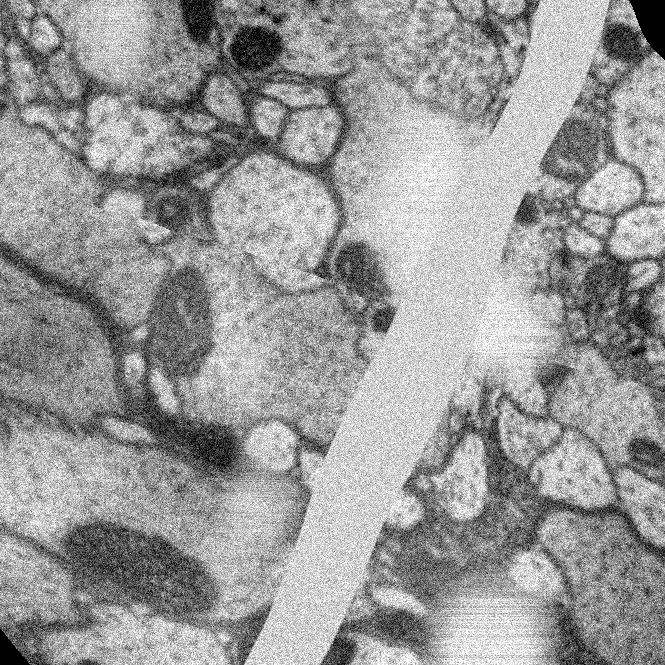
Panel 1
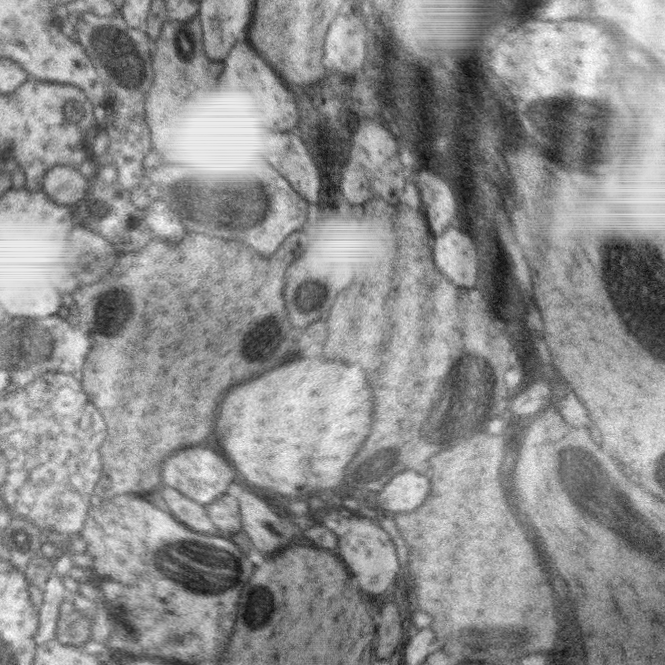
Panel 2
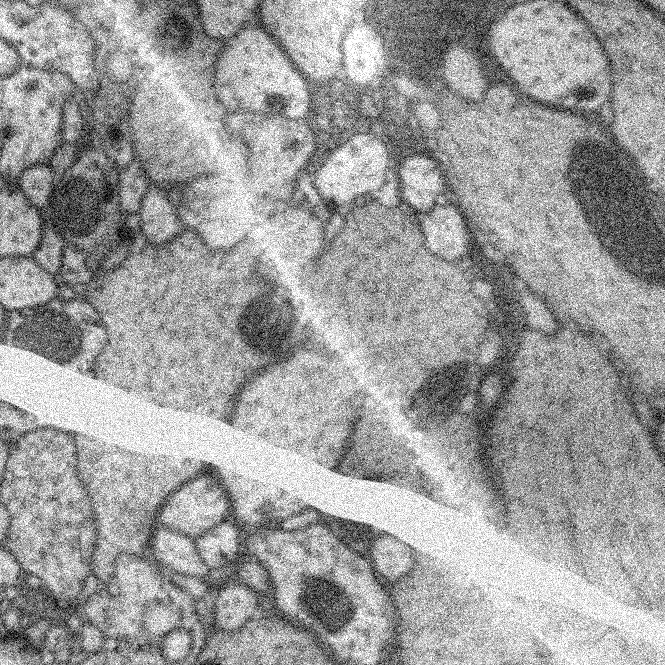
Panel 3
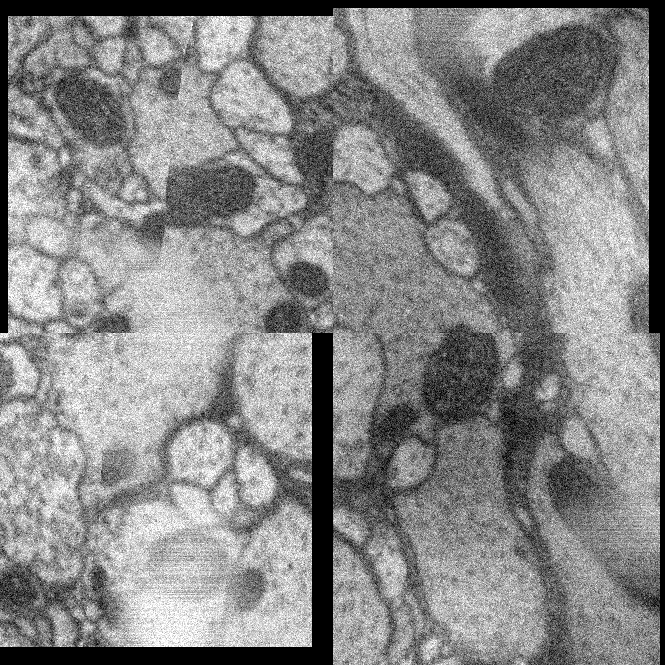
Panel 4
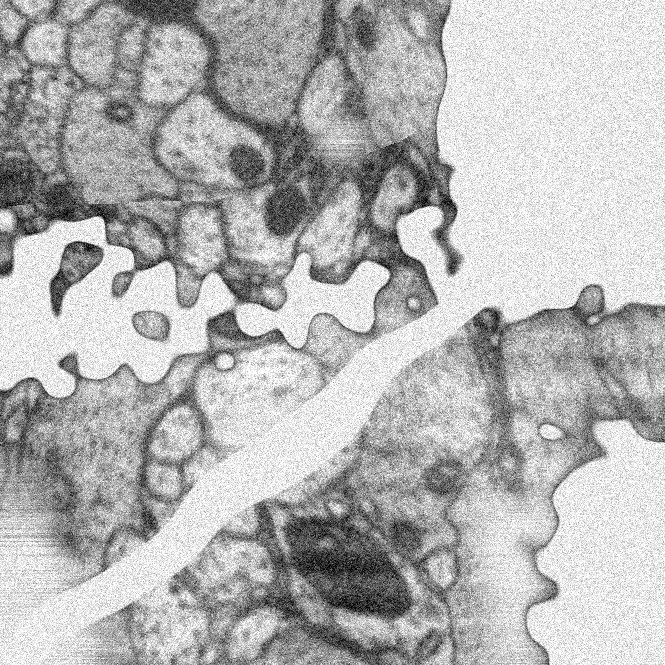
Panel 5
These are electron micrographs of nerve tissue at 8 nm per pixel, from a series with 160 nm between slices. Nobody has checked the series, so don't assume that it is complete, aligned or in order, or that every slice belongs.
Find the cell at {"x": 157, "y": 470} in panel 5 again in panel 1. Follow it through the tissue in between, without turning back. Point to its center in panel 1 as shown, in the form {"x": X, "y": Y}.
{"x": 295, "y": 96}

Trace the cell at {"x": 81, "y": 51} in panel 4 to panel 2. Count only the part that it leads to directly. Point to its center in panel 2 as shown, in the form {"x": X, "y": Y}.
{"x": 95, "y": 2}

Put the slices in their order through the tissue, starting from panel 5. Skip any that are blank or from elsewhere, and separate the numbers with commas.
5, 3, 1, 2, 4

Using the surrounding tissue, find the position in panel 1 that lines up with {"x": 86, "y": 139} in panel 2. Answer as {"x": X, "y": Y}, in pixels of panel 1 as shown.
{"x": 639, "y": 321}

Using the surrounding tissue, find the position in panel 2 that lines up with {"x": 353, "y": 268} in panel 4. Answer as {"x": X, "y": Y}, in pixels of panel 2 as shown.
{"x": 378, "y": 289}

